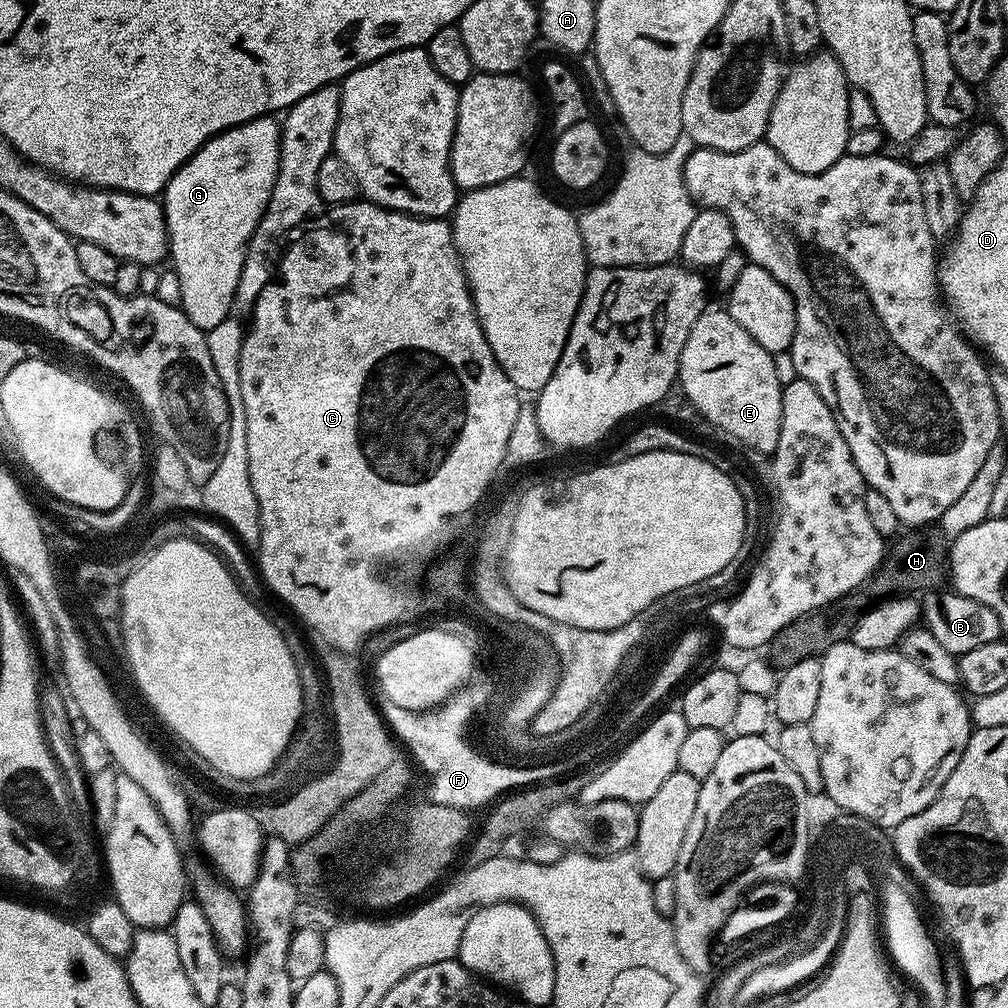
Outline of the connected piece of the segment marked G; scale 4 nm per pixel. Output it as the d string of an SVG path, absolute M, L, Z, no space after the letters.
M260 116L250 124L240 124L237 128L219 132L180 167L162 193L164 221L168 227L168 251L170 261L176 267L175 279L180 289L179 307L201 330L218 326L218 322L229 319L233 311L235 290L248 244L267 209L279 174L280 124L274 121L272 116Z

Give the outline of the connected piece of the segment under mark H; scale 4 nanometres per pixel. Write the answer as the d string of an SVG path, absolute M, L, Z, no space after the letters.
M916 526L903 536L897 535L891 541L890 547L885 551L884 561L882 561L876 572L868 581L849 592L842 600L836 600L832 604L826 605L824 608L817 608L814 612L808 612L804 616L799 616L794 622L790 622L786 626L782 626L782 630L778 630L778 634L774 634L774 638L766 645L766 660L773 669L783 670L794 666L794 662L802 662L823 656L826 650L830 650L830 646L835 644L843 644L849 639L854 630L854 626L858 622L858 618L862 613L867 612L874 604L879 604L881 600L887 600L894 596L907 596L909 594L920 594L925 590L936 590L941 587L940 584L945 583L946 573L949 571L948 553L950 544L945 539L939 527L936 526Z

